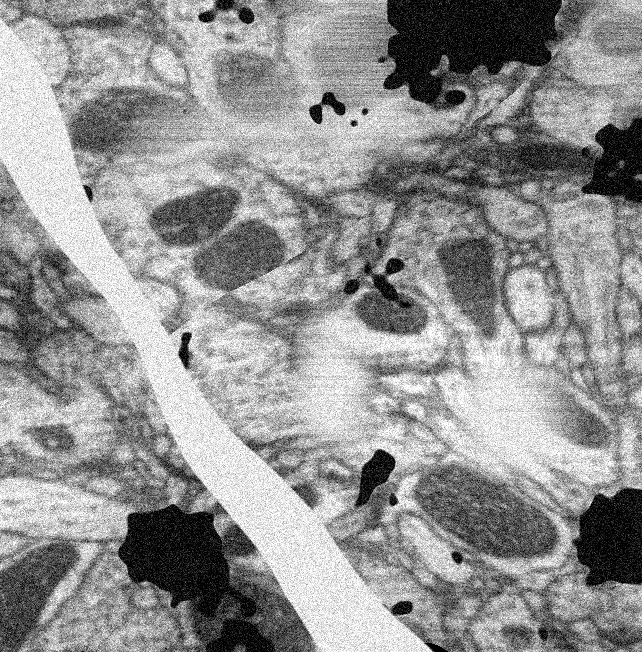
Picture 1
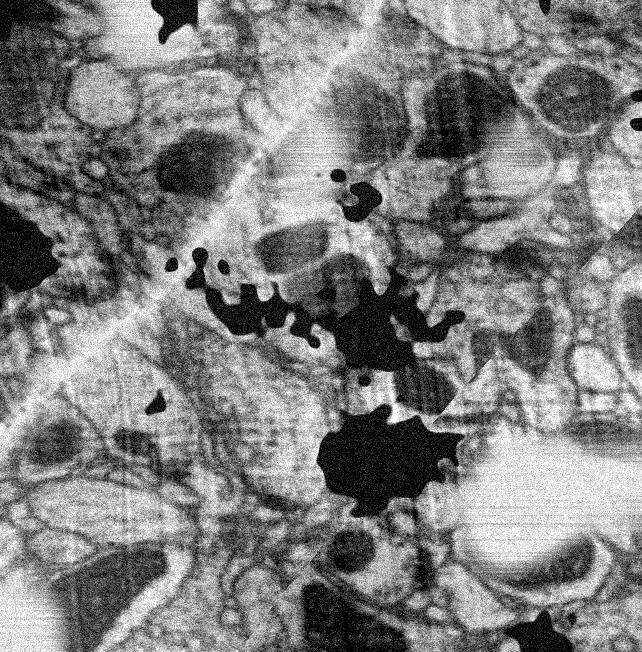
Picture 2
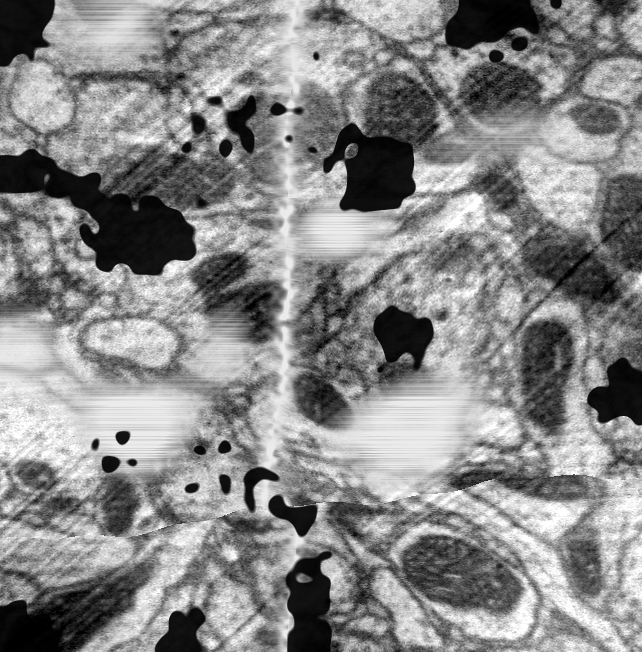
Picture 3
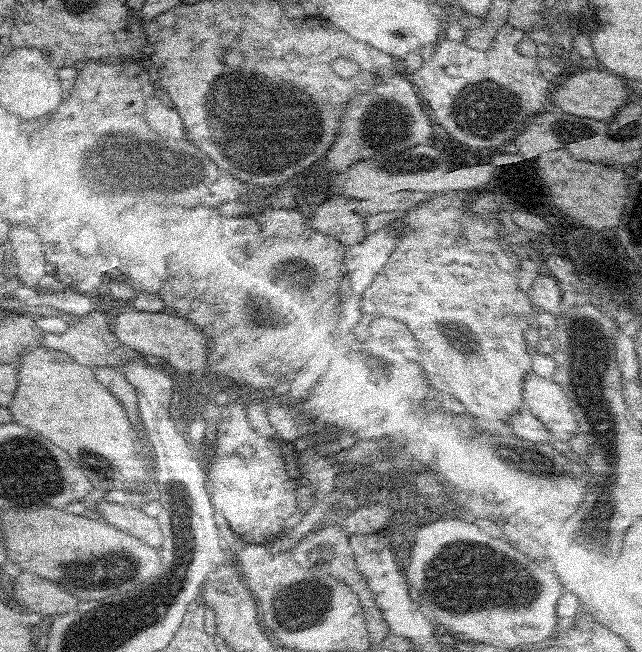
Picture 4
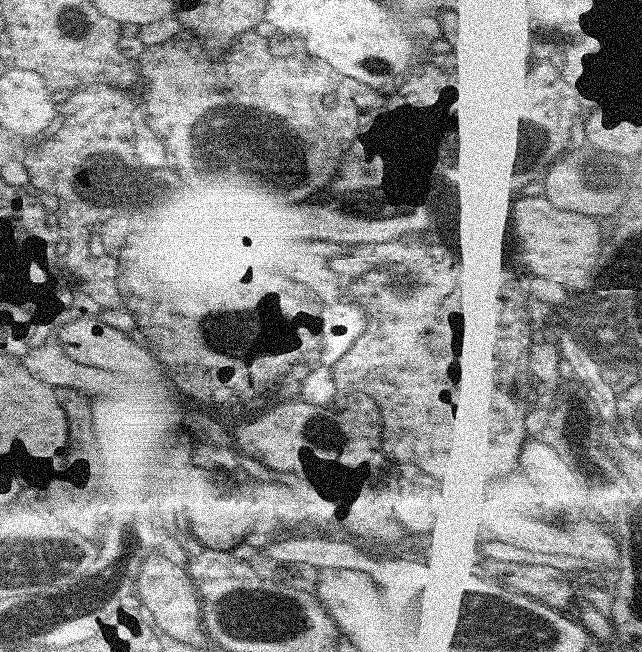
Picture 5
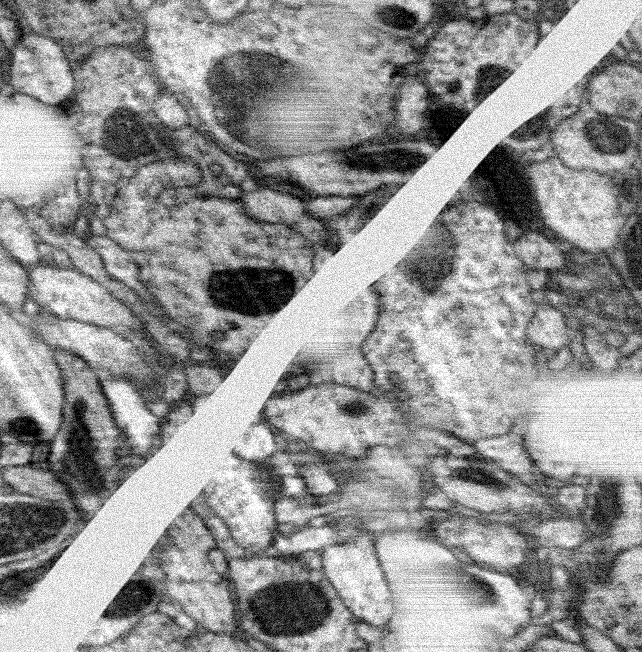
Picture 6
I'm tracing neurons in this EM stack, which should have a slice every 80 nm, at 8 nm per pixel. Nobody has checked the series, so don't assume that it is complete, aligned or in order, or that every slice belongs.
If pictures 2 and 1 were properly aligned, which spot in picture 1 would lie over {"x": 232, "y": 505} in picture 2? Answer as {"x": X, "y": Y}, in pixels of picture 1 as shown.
{"x": 145, "y": 486}

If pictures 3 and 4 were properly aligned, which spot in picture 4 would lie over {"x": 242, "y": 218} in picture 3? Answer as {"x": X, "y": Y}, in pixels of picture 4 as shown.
{"x": 220, "y": 210}

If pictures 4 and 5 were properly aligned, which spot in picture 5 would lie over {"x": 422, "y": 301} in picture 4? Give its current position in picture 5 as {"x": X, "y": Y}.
{"x": 403, "y": 376}

